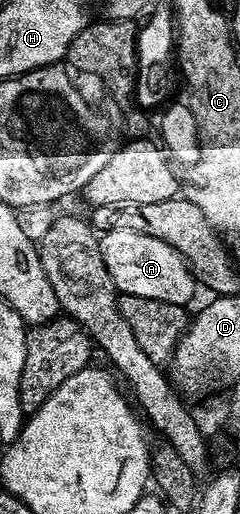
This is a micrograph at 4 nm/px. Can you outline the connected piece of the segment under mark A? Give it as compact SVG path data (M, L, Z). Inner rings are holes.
M113 229L100 237L104 266L119 294L144 295L144 299L160 299L164 303L189 306L194 297L196 282L185 257L168 243L140 235L140 231Z

